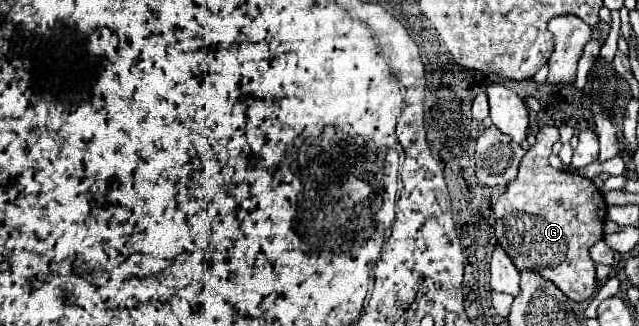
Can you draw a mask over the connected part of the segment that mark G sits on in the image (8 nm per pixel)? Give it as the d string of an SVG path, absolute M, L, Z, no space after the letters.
M546 126L536 133L536 143L530 147L520 163L518 177L506 187L506 193L502 193L494 205L494 217L496 217L496 239L504 247L504 251L510 255L518 271L536 271L544 279L556 283L564 295L572 301L586 301L596 291L596 263L590 259L588 249L602 241L602 225L606 219L606 205L602 199L602 193L596 189L592 181L586 177L556 171L548 165L548 155L552 153L552 145L559 139L559 130L555 126Z

